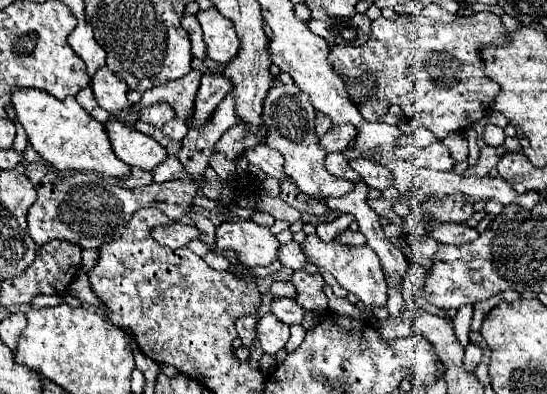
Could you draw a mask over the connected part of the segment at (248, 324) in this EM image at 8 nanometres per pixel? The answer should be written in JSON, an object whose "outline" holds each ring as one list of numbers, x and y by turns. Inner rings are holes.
{"outline":[[243,316,239,318,239,322,235,322,238,337,243,340,245,348,249,348,255,340,255,324,257,324,255,316]]}

